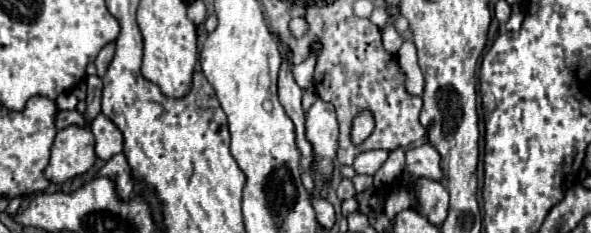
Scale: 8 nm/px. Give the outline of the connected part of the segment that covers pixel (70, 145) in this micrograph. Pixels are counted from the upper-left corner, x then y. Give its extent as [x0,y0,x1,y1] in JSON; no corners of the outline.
[46,127,96,183]

